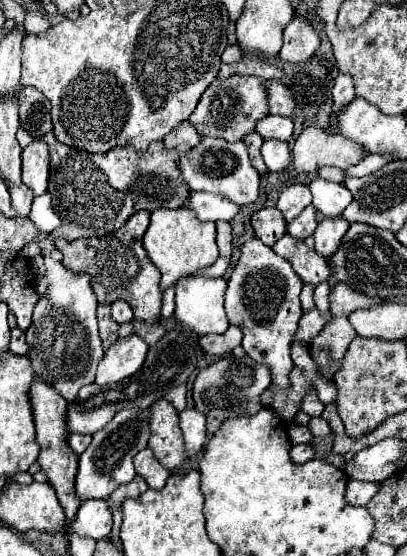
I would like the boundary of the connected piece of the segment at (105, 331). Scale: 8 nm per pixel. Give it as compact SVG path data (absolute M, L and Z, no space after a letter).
M110 305L98 307L98 325L100 325L100 337L102 337L104 351L108 351L112 347L112 343L120 337L120 333L118 333L120 325L110 319Z

